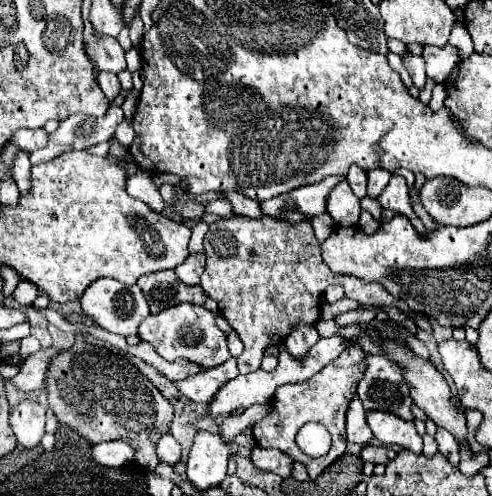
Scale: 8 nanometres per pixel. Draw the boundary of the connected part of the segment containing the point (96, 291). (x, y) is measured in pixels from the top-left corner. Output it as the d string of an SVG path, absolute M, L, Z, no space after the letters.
M99 278L93 284L89 284L89 288L79 298L79 302L81 302L81 310L85 316L89 316L103 330L119 334L119 336L137 334L139 322L149 316L149 306L147 306L147 300L145 300L143 292L139 290L139 286L135 286L135 284L125 286L113 278Z

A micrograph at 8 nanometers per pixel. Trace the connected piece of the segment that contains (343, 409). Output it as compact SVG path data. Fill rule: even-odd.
M351 342L351 348L347 348L347 352L343 352L343 356L339 356L337 360L327 364L311 380L301 382L301 384L283 384L283 386L279 386L275 390L275 396L271 398L271 416L263 418L259 424L253 426L253 436L255 436L257 446L277 448L277 450L293 456L293 460L307 466L309 478L315 480L331 462L335 462L339 456L345 454L345 446L347 446L345 414L347 414L349 402L357 394L357 384L363 378L363 368L367 368L367 352L357 342ZM307 422L319 422L329 430L331 450L329 450L327 456L311 458L297 446L295 434Z

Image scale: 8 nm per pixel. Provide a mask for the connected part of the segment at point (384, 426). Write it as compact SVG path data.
M367 411L367 424L373 430L375 438L381 444L389 444L389 446L401 446L407 448L415 454L421 452L423 448L423 440L417 434L412 421L406 421L394 414L382 411Z

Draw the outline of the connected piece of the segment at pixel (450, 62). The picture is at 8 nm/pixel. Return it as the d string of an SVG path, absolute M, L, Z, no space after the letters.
M445 44L441 48L425 46L423 60L427 64L427 78L433 78L437 84L443 84L461 58L457 48L453 48L451 44Z

